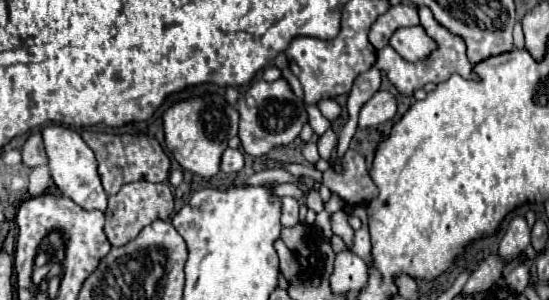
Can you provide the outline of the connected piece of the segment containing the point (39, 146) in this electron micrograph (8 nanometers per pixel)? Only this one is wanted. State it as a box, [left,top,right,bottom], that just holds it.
[21,131,47,167]

